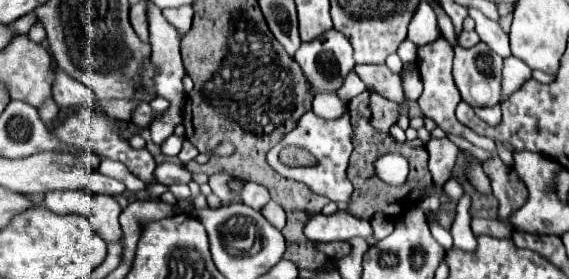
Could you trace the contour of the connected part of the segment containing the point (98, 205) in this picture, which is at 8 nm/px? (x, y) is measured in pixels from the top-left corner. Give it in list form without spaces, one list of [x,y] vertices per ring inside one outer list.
[[[56,190],[46,194],[44,206],[54,214],[86,216],[104,242],[120,244],[122,240],[122,228],[118,222],[122,208],[112,196],[88,194],[84,190]]]

